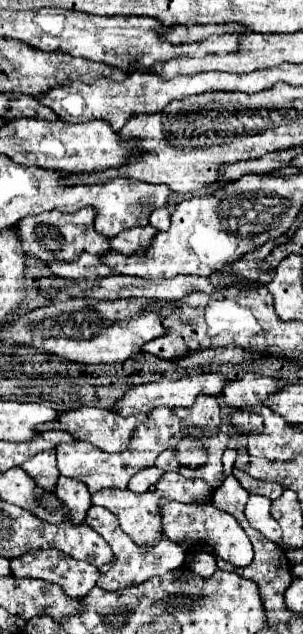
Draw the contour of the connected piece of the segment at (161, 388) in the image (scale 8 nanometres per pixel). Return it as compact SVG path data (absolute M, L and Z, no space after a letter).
M194 374L194 376L184 376L180 380L160 380L160 382L150 382L150 384L142 384L142 386L134 386L126 392L126 396L116 404L114 410L120 410L120 414L150 414L154 408L158 406L192 406L192 402L198 398L198 394L208 394L214 398L222 396L224 386L230 380L224 378L222 374Z

